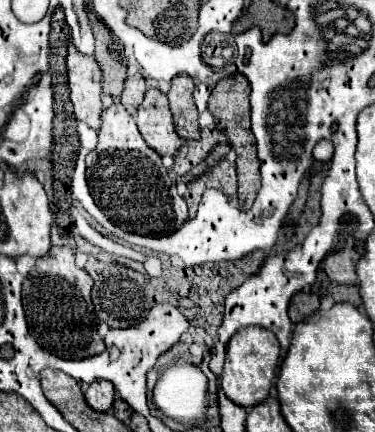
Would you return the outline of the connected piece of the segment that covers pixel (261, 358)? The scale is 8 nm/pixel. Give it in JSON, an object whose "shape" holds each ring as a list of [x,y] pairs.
{"shape":[[[263,327],[239,329],[227,343],[225,367],[221,373],[221,389],[233,403],[243,405],[243,407],[263,401],[273,383],[277,359],[279,359],[279,341],[275,339],[275,335],[271,335],[271,331]]]}

